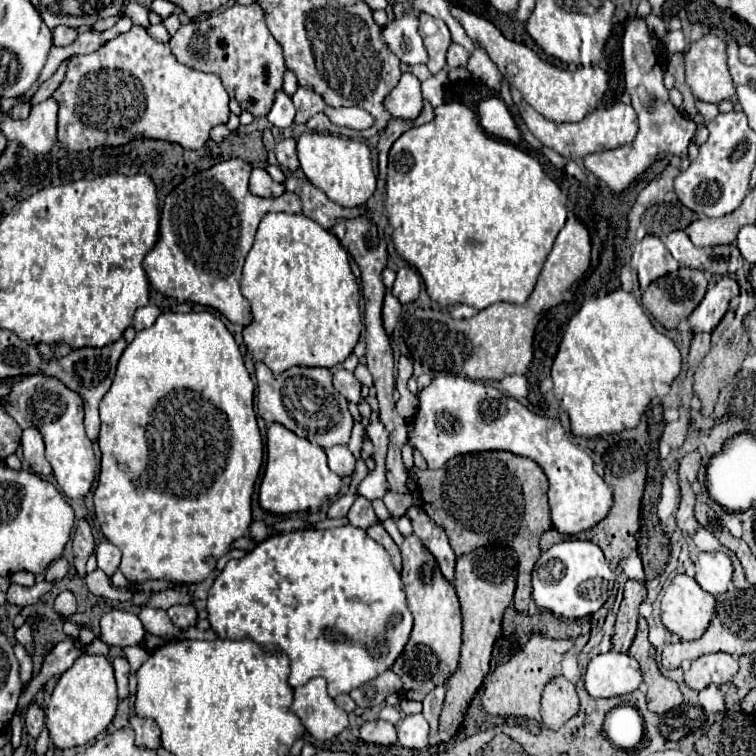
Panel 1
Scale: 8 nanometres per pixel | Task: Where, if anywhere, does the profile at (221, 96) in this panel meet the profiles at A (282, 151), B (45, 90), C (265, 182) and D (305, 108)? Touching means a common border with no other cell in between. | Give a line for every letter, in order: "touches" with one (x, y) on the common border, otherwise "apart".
A: apart
B: touches (61, 80)
C: apart
D: apart

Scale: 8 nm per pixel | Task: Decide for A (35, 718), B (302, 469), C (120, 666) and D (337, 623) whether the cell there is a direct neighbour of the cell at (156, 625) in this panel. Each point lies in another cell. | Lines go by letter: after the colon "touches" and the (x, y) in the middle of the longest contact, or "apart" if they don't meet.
A: apart
B: apart
C: apart
D: touches (215, 632)

